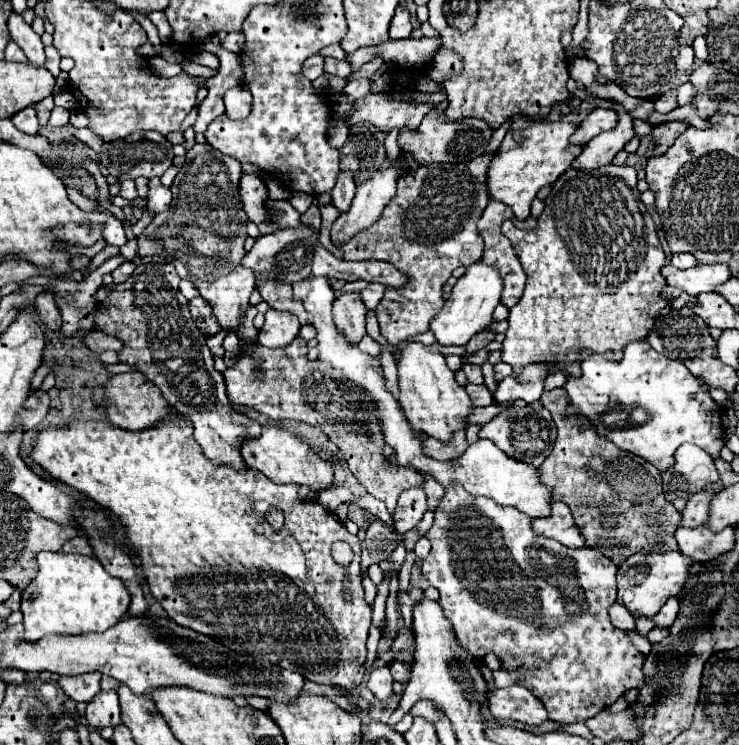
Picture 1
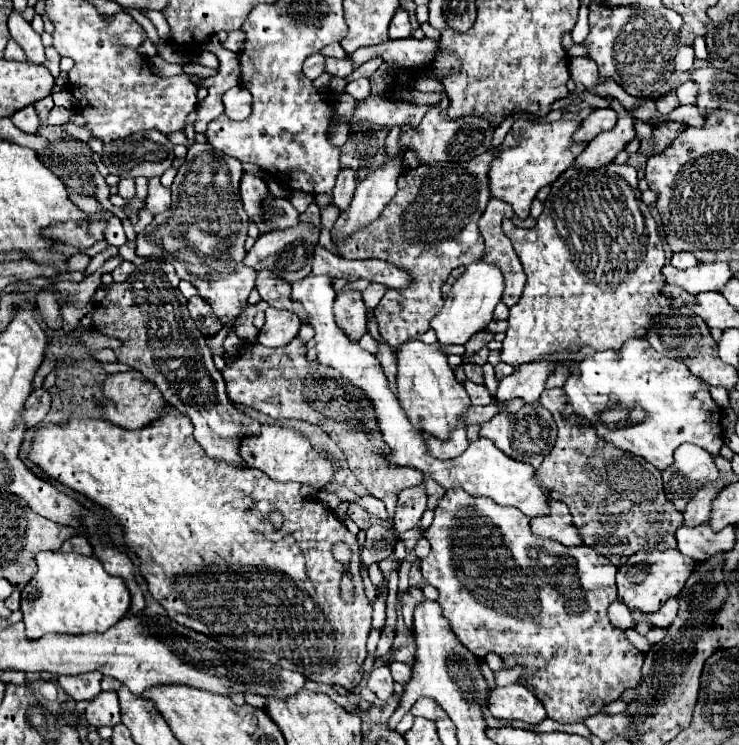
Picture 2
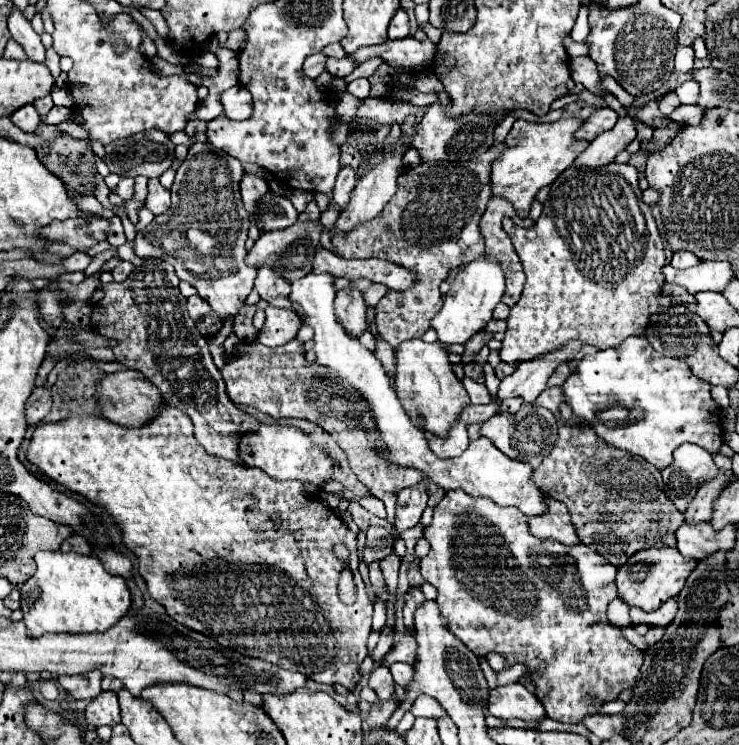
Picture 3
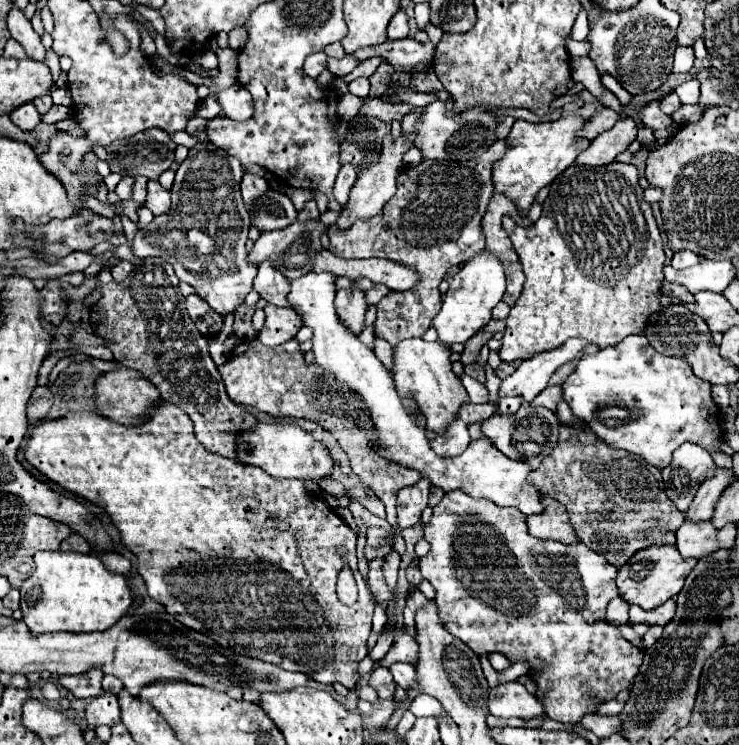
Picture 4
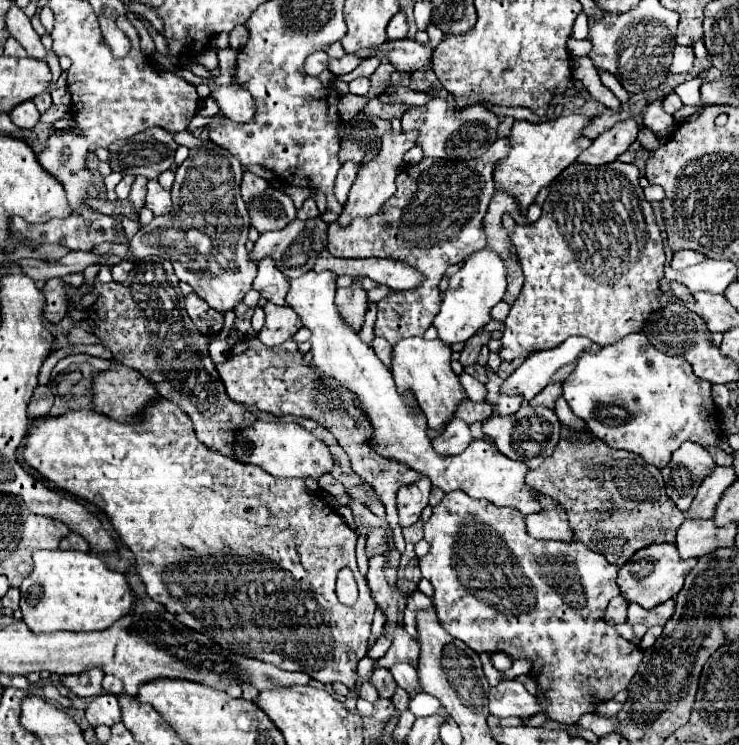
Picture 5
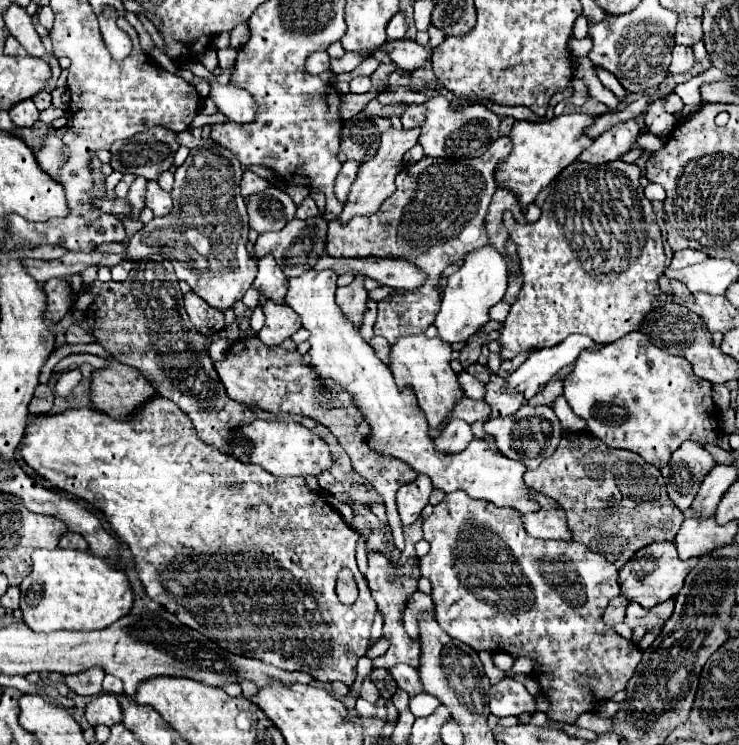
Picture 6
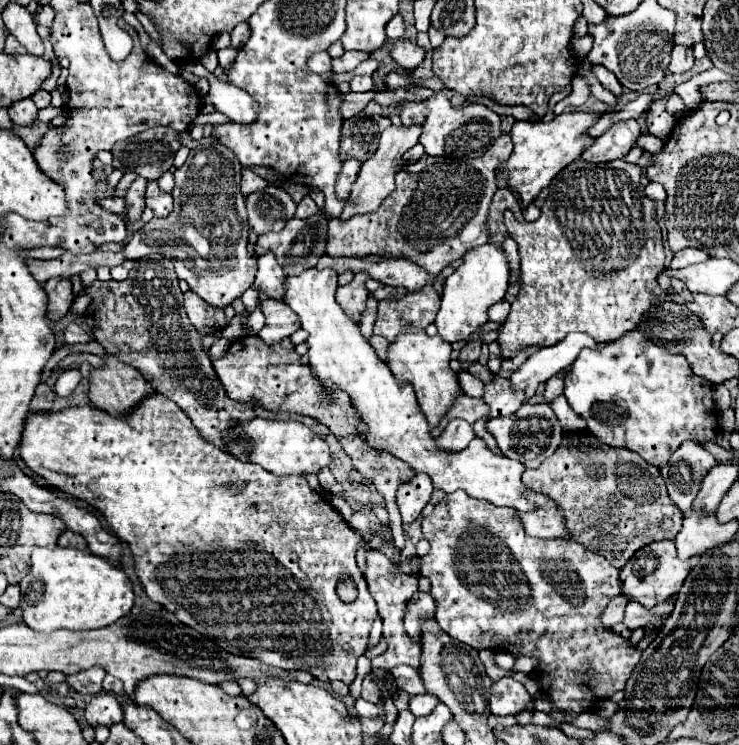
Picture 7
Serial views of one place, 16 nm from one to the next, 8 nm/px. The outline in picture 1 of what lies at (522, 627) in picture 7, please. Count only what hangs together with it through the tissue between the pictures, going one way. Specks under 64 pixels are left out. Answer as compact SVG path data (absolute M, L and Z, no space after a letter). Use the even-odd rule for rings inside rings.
M452 484L445 489L444 496L440 500L440 506L434 512L434 524L430 528L430 532L426 534L426 538L432 542L432 550L428 554L428 558L424 558L422 562L422 574L426 576L426 580L440 590L440 606L444 608L446 618L452 622L454 626L454 634L458 644L468 650L472 656L482 658L484 654L496 654L498 660L502 662L502 670L520 670L518 674L518 684L528 688L536 698L542 700L542 704L546 706L548 714L552 720L560 722L560 724L574 724L574 722L586 722L588 718L596 716L600 710L604 710L606 706L614 704L626 690L632 688L640 688L644 684L644 654L636 650L636 646L630 642L628 634L618 630L608 616L608 608L614 604L616 600L616 570L614 570L614 562L608 560L604 554L592 550L592 548L564 548L560 542L552 540L552 538L544 538L538 536L532 530L532 518L526 514L520 514L520 510L510 508L510 506L500 506L496 504L492 498L484 498L484 496L474 496L469 494L460 484Z

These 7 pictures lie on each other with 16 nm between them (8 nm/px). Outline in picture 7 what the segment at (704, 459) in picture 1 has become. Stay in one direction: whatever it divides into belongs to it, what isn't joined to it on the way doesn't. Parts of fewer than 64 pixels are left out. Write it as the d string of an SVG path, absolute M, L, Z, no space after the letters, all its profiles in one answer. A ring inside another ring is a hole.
M684 442L672 454L670 464L662 468L662 476L668 488L668 496L682 510L690 510L704 476L716 466L714 456L698 442Z

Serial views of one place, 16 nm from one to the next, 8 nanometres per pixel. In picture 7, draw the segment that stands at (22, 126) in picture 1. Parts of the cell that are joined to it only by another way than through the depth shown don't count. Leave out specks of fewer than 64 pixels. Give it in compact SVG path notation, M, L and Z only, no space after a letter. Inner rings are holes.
M28 98L28 100L20 100L20 102L12 104L12 108L8 108L8 114L10 114L10 118L12 118L14 124L18 124L18 126L30 126L38 118L38 108Z

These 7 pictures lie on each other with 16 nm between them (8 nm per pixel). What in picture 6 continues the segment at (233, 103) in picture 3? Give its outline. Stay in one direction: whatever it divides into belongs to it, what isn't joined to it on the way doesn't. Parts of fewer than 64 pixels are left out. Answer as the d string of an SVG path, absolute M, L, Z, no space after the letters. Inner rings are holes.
M208 74L208 80L212 80L212 90L210 90L210 98L216 102L218 110L234 122L252 122L256 118L256 102L252 100L252 96L248 92L244 92L244 88L228 84L216 84L214 76Z

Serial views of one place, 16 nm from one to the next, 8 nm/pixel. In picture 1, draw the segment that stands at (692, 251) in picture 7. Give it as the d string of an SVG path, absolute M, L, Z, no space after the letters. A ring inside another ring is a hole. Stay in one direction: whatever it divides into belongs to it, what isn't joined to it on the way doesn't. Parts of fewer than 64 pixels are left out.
M674 254L674 256L672 256L672 260L670 260L670 264L672 264L672 266L676 266L676 268L686 270L686 268L696 266L698 262L696 262L696 258L694 258L692 254Z

